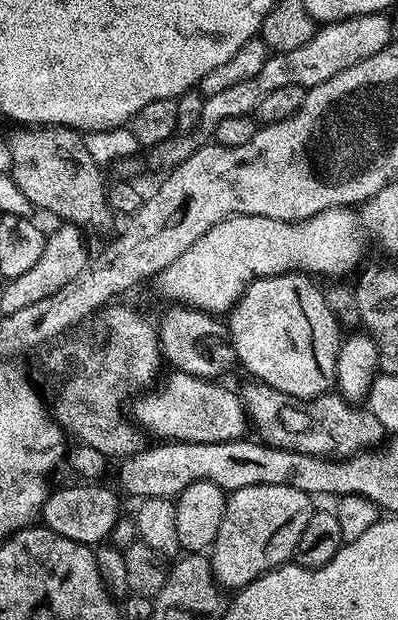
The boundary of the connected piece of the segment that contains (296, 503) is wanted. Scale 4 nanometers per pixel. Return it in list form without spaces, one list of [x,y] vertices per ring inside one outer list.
[[[277,484],[246,486],[231,493],[218,538],[210,549],[217,581],[225,589],[239,590],[265,572],[289,563],[296,555],[298,538],[302,538],[302,530],[306,530],[306,522],[312,517],[312,500],[309,493],[294,490],[294,486]]]

